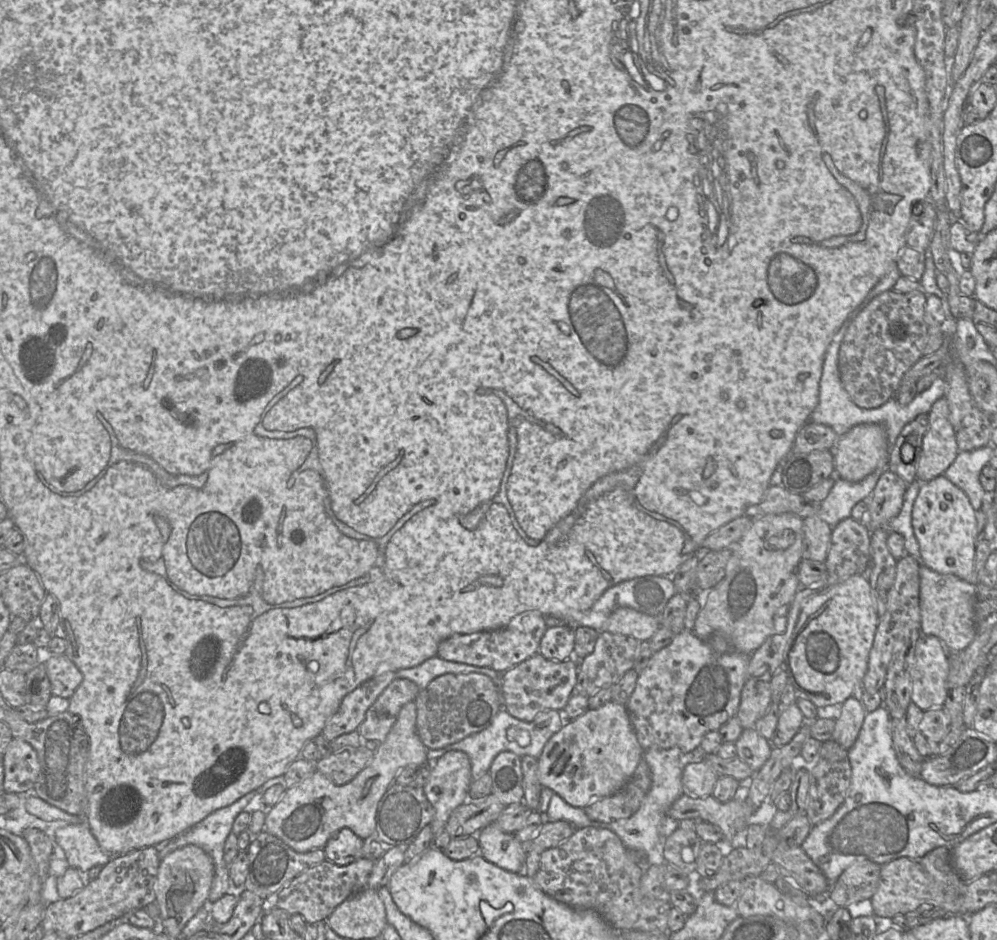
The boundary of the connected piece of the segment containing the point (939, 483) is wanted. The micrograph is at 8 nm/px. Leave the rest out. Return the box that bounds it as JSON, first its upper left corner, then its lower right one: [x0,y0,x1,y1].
[912,475,978,584]

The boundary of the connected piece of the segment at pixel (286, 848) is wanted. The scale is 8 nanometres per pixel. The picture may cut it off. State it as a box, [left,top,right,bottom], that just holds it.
[242,830,326,902]

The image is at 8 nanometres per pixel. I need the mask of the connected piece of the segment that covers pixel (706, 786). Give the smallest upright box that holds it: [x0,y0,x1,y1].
[682,761,718,798]

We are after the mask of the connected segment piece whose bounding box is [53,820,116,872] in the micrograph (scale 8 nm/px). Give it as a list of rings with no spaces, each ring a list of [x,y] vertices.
[[[85,820],[57,828],[53,840],[63,849],[69,866],[79,871],[104,866],[116,856],[101,848]]]

